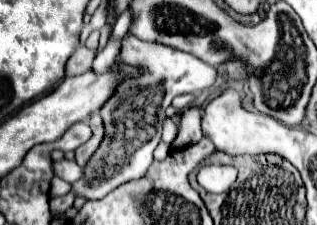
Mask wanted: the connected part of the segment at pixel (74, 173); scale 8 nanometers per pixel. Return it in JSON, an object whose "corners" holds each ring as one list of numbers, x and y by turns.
{"corners":[[67,159,53,163,53,171,55,171,57,177,65,179,67,183,75,183,83,175,83,167,79,167,75,161,67,161]]}

